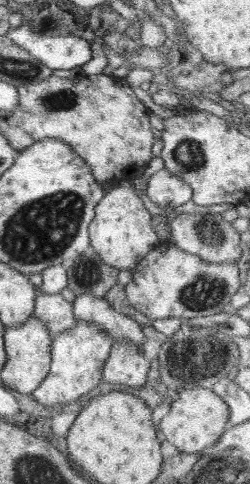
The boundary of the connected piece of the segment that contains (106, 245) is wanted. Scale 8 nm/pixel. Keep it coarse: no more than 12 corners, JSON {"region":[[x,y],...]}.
{"region":[[118,180],[94,209],[92,249],[132,270],[159,241],[131,182]]}

